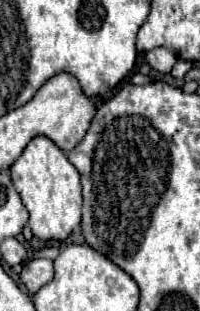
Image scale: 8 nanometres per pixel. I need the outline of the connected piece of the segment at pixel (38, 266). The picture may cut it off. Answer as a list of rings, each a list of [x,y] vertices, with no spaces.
[[[35,258],[23,264],[21,280],[31,294],[35,294],[43,284],[53,278],[53,260],[49,258]]]

